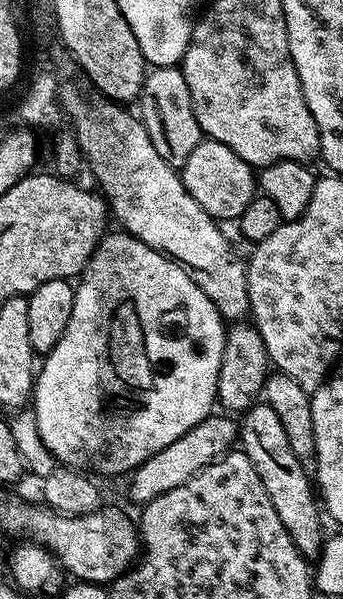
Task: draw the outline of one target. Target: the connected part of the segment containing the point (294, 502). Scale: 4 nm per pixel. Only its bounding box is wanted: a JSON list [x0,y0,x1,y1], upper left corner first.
[237,401,325,559]

